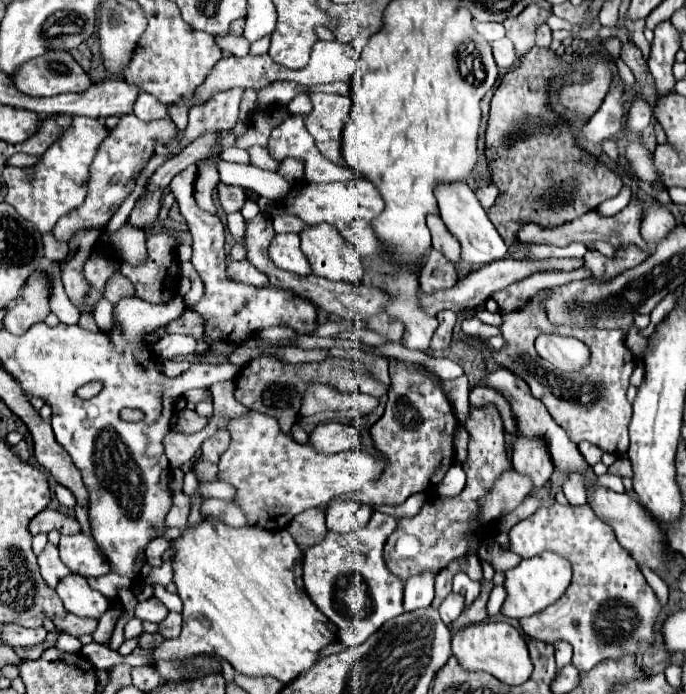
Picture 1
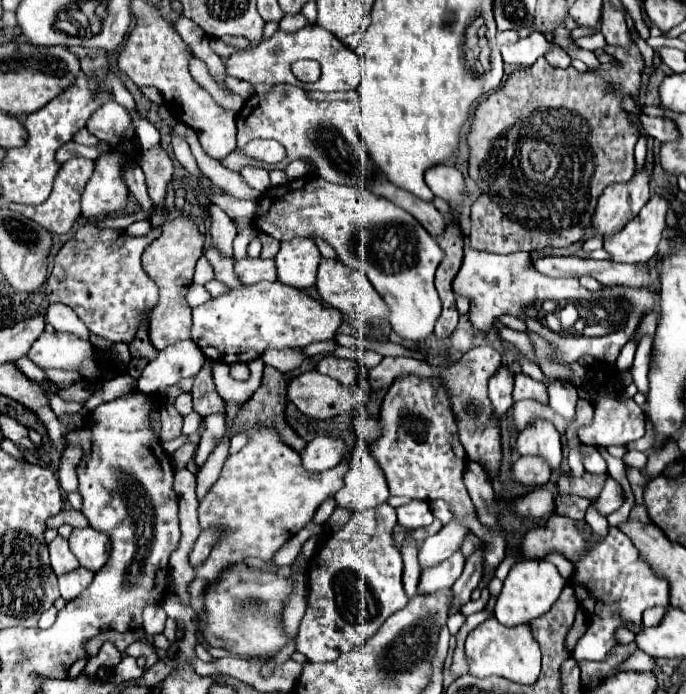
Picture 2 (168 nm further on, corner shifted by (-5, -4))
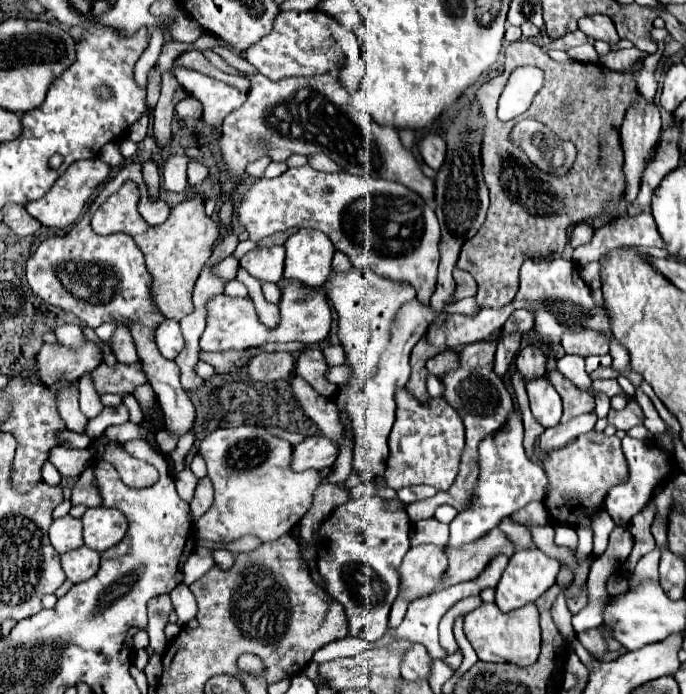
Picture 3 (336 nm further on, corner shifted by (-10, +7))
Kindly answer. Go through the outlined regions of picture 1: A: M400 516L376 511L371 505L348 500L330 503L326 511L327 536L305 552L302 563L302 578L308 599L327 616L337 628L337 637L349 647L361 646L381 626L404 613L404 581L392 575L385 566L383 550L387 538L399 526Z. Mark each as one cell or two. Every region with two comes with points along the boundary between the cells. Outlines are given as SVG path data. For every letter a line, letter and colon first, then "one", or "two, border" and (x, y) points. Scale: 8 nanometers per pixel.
A: two, border (373, 509), (366, 525), (355, 532), (328, 532)

